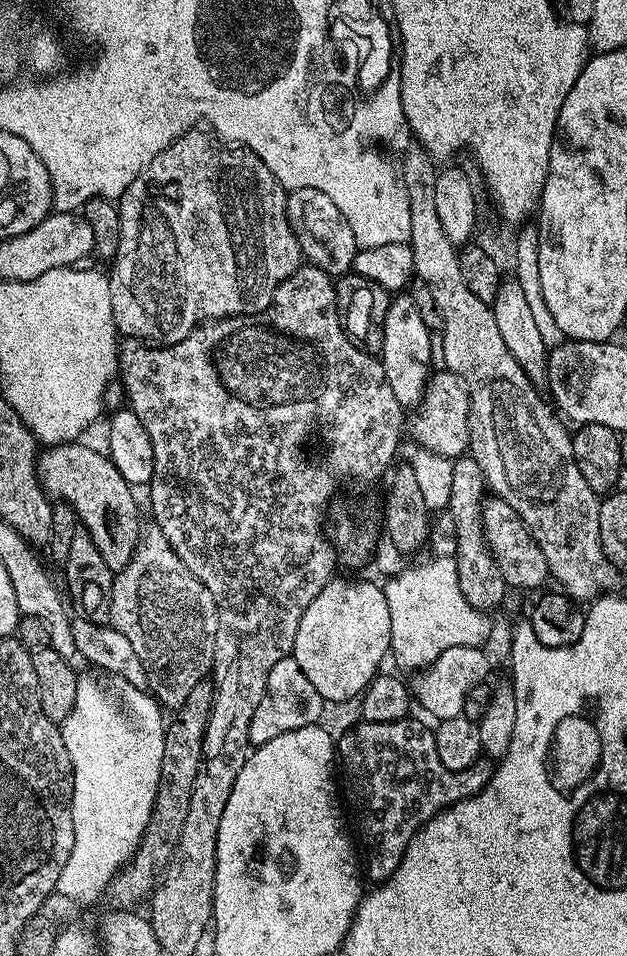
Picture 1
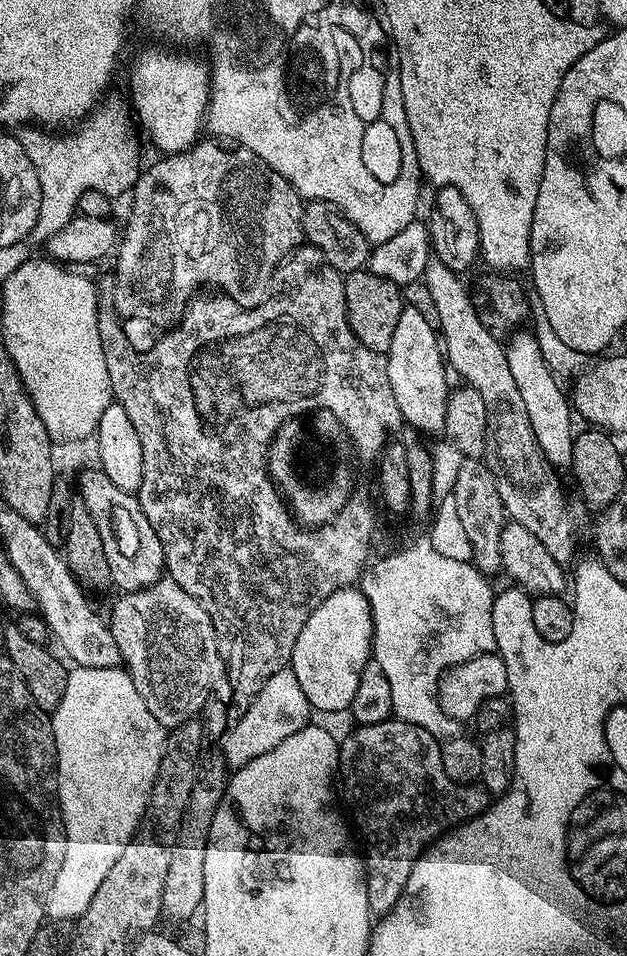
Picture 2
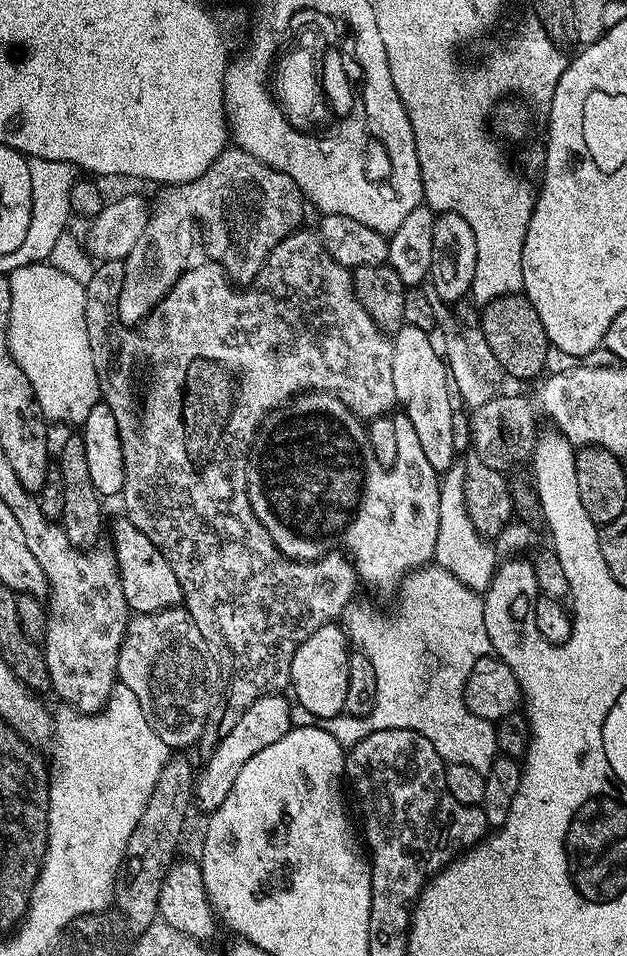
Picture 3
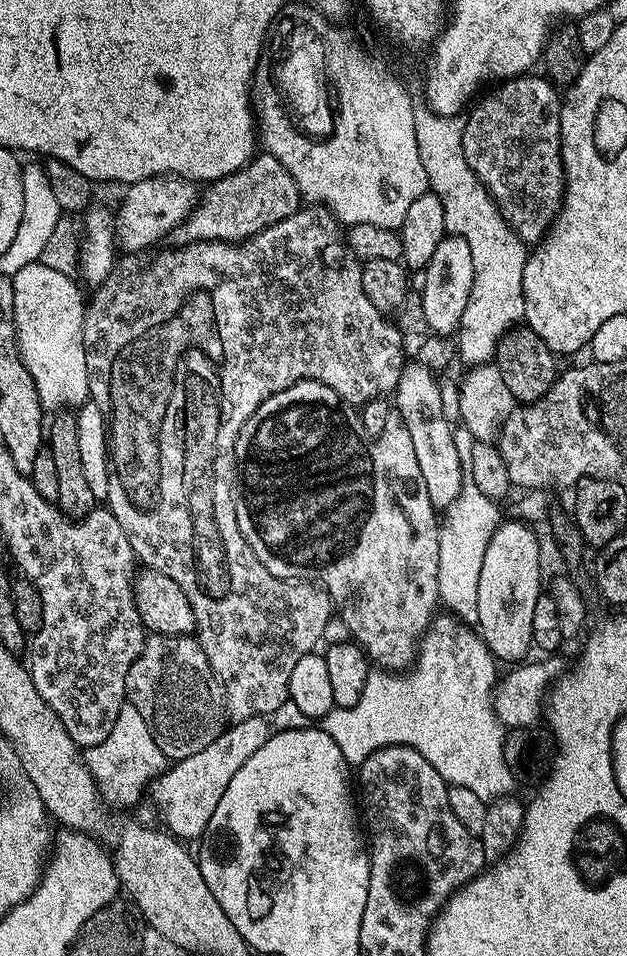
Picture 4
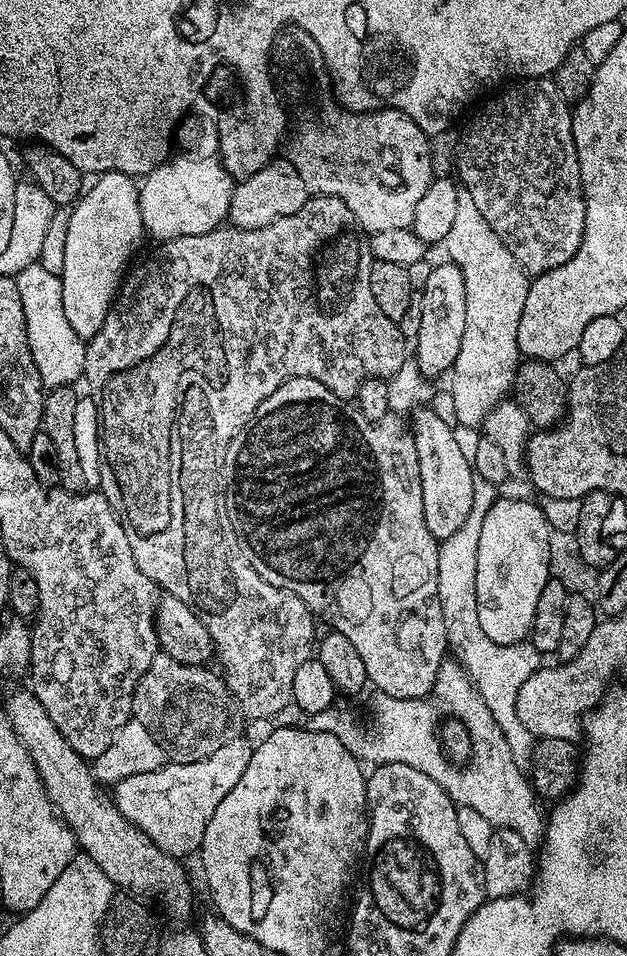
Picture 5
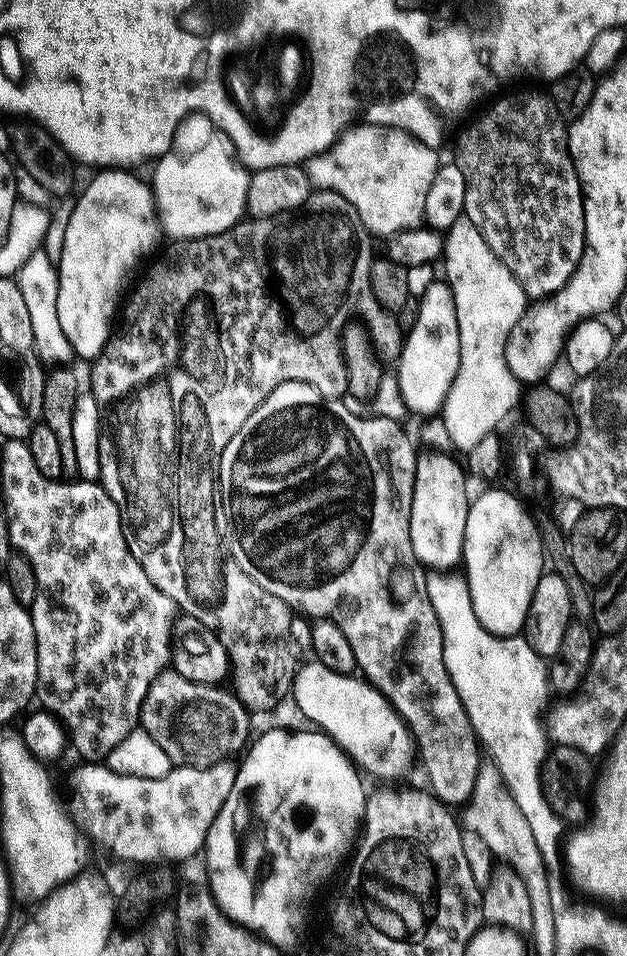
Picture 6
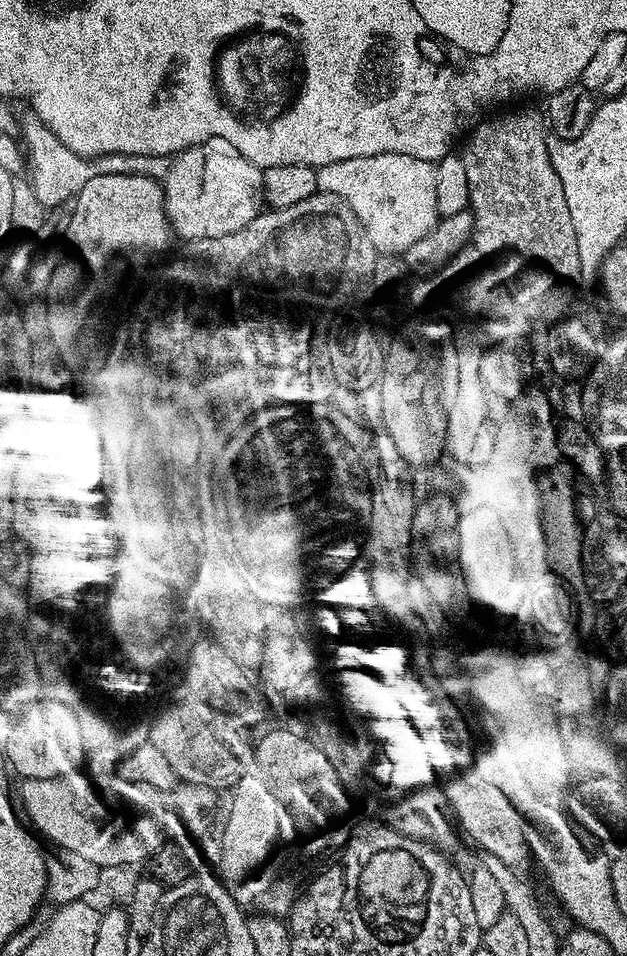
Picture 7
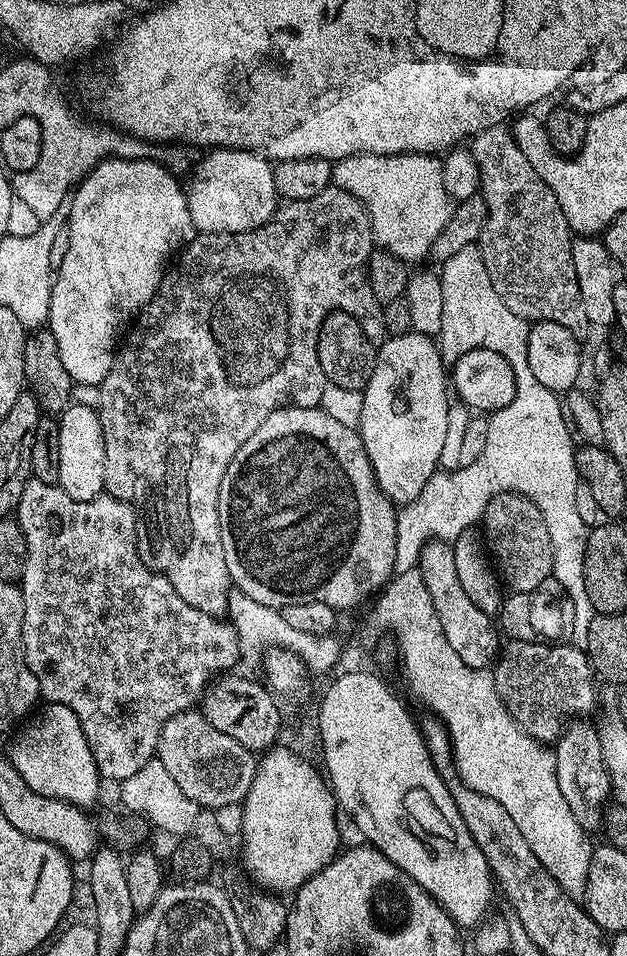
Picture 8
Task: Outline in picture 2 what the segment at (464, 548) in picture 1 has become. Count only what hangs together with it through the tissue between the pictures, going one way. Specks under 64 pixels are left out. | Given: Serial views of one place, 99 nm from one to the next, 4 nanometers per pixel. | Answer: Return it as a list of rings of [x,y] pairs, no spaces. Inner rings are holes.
[[[464,458],[451,495],[454,498],[454,506],[458,510],[458,519],[462,522],[467,540],[470,541],[471,563],[475,564],[476,569],[482,573],[499,573],[501,571],[500,547],[502,546],[502,530],[506,523],[506,513],[502,498],[498,494],[496,475],[490,471],[483,459]]]

